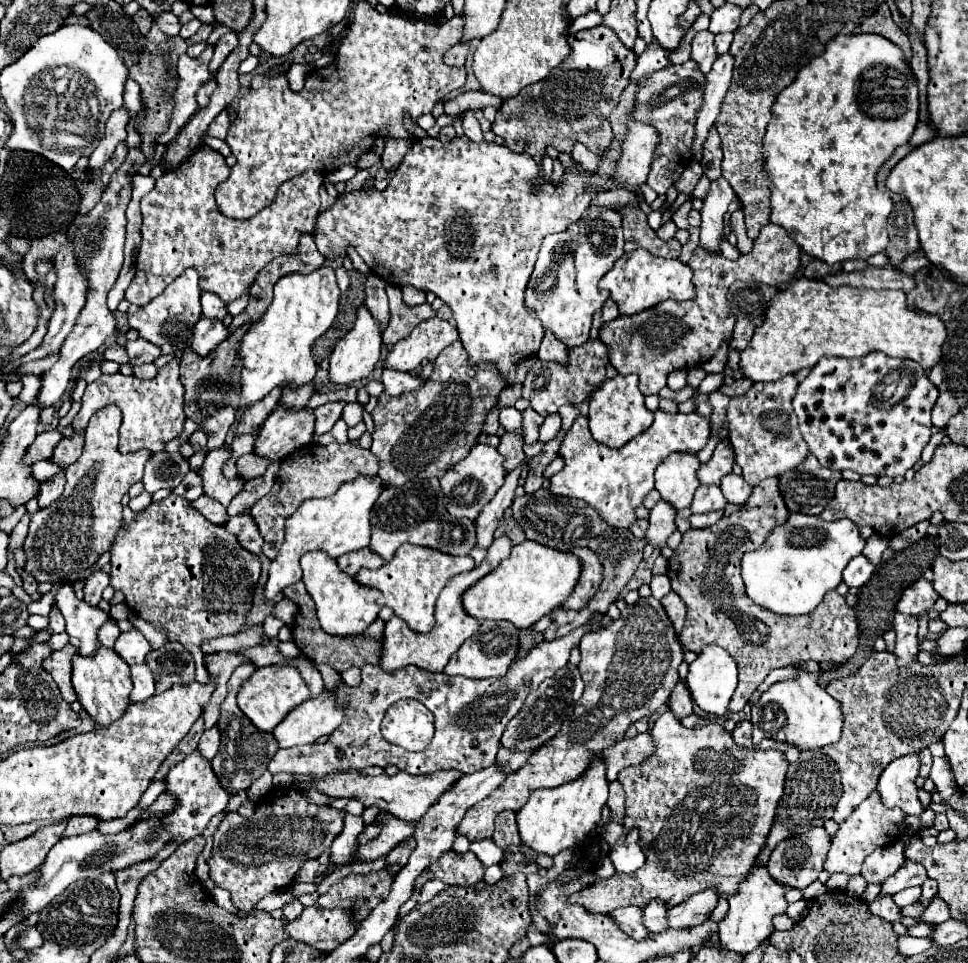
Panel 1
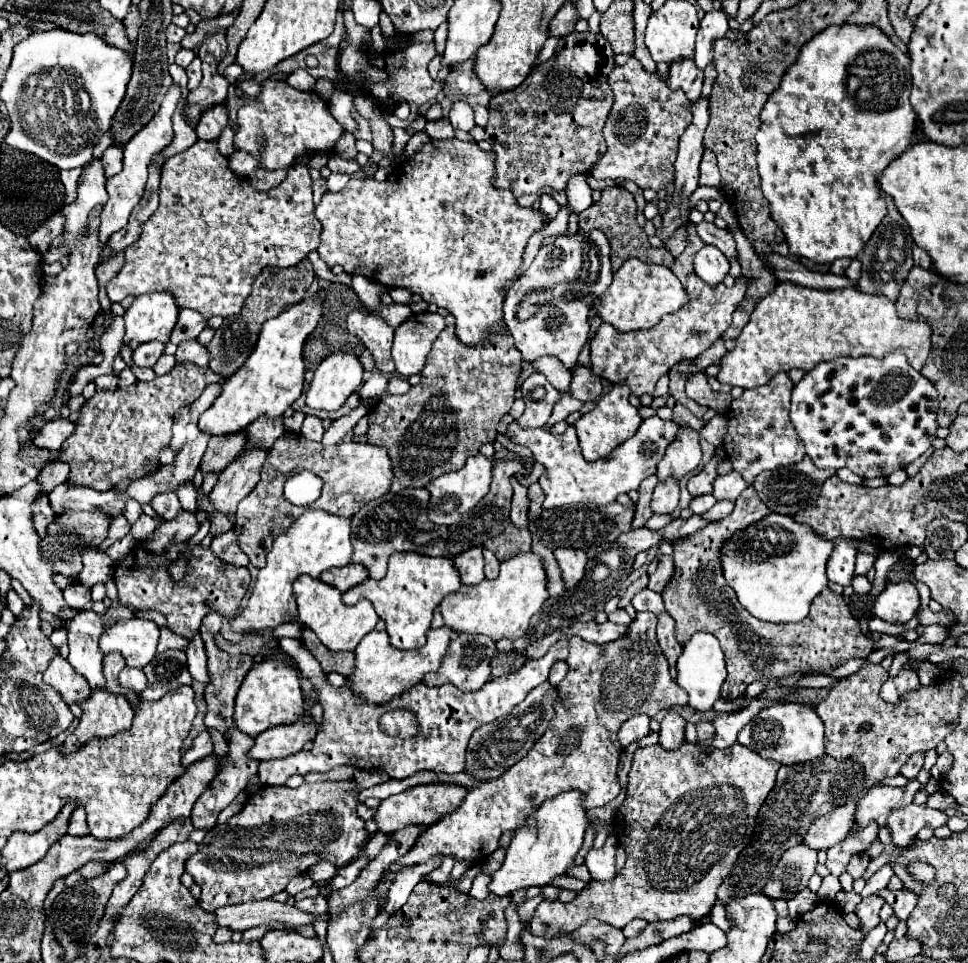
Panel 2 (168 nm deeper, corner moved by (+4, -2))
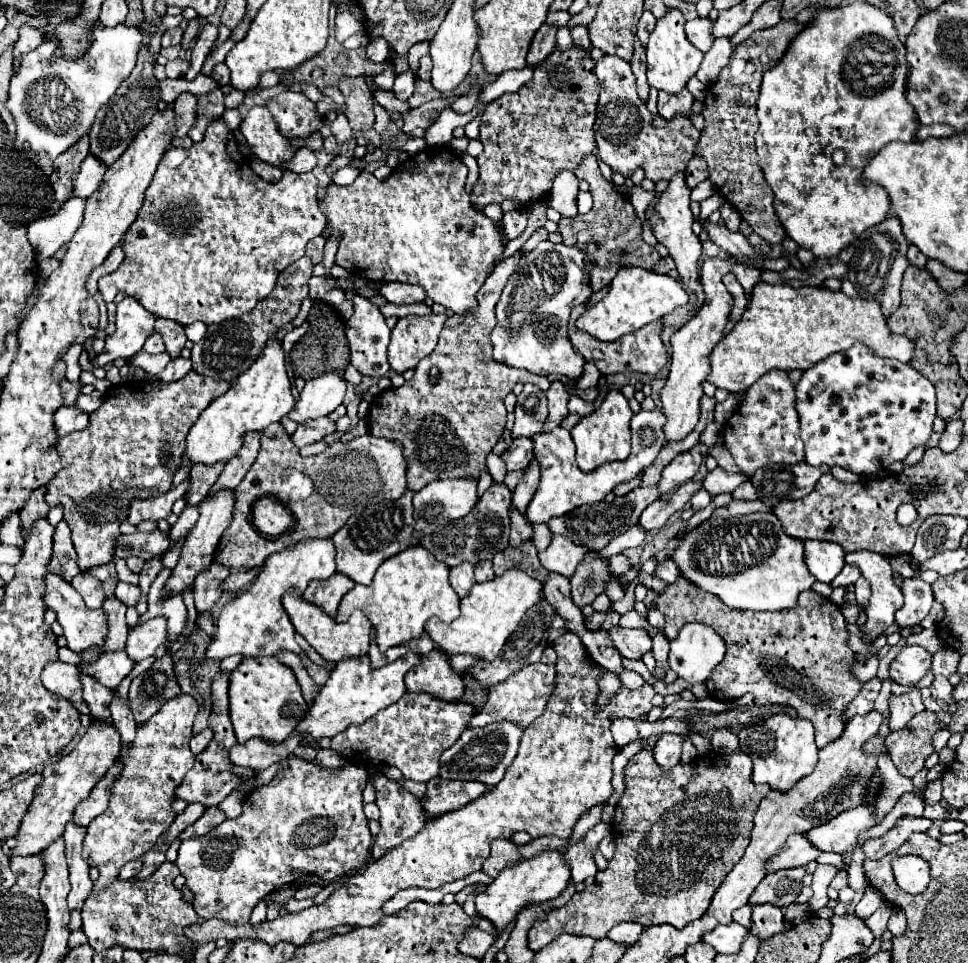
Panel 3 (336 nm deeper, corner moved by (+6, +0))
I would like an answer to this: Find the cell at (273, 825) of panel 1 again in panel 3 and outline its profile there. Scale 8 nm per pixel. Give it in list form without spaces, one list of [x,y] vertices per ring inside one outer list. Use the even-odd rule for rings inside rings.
[[[289,757],[289,769],[283,769],[279,771],[273,781],[269,785],[263,785],[263,787],[257,787],[253,793],[249,793],[243,801],[243,813],[237,817],[237,819],[225,819],[219,827],[215,827],[213,831],[209,831],[205,837],[197,837],[197,839],[187,839],[187,841],[181,841],[181,847],[179,847],[179,857],[177,857],[177,867],[181,871],[181,875],[187,879],[187,889],[193,893],[193,909],[199,917],[203,919],[213,919],[219,917],[227,923],[233,923],[233,925],[243,925],[249,921],[249,915],[253,911],[253,907],[257,905],[259,899],[263,899],[265,895],[281,889],[283,885],[291,885],[295,883],[301,875],[315,875],[319,879],[323,879],[325,883],[333,883],[345,875],[353,875],[355,871],[363,869],[365,863],[367,863],[367,857],[369,857],[369,849],[373,845],[373,837],[369,833],[369,827],[367,827],[367,817],[363,813],[363,789],[365,789],[365,783],[367,783],[367,771],[365,767],[361,765],[355,765],[355,763],[347,763],[339,769],[331,769],[331,767],[319,767],[315,761],[307,761],[303,757]]]

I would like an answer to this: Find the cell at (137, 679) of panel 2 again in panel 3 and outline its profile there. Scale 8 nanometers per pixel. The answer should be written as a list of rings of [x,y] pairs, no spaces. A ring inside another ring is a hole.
[[[113,651],[113,653],[103,653],[93,665],[85,665],[85,673],[93,673],[101,685],[115,689],[131,671],[133,671],[133,661],[127,657],[125,651]]]

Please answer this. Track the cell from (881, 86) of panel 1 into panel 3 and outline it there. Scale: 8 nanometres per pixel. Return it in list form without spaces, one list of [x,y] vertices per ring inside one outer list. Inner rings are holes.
[[[859,1],[835,9],[821,7],[789,43],[785,57],[765,73],[757,117],[759,167],[775,193],[775,211],[781,225],[799,247],[813,251],[815,257],[835,257],[865,229],[887,217],[889,195],[881,185],[873,185],[863,177],[867,161],[889,141],[901,139],[907,143],[917,133],[917,117],[907,101],[905,45],[897,37],[893,19],[881,9]],[[835,149],[845,151],[843,165],[831,161]]]

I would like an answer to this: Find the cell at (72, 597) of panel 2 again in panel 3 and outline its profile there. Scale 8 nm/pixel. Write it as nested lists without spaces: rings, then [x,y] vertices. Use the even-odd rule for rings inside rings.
[[[79,573],[73,581],[71,581],[73,589],[83,597],[83,601],[87,603],[87,607],[91,609],[99,609],[105,601],[105,595],[103,595],[103,587],[101,587],[101,581],[89,573]]]

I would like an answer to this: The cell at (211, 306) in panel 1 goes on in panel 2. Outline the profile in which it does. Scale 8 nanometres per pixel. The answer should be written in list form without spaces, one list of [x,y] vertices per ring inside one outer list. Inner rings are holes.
[[[183,309],[183,311],[179,313],[179,321],[177,321],[175,329],[173,329],[171,343],[179,345],[179,343],[185,341],[185,339],[193,339],[193,337],[197,337],[205,327],[207,327],[207,317],[205,317],[205,315],[199,315],[199,311]]]

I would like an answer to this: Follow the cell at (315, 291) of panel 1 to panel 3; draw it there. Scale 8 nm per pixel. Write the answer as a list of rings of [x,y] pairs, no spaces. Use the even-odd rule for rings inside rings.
[[[271,337],[263,355],[241,375],[233,387],[211,401],[211,405],[199,415],[197,423],[191,427],[187,435],[187,463],[203,463],[215,465],[219,461],[229,461],[237,455],[243,445],[243,437],[249,431],[263,431],[271,423],[279,423],[295,407],[295,399],[291,395],[291,381],[285,371],[285,357],[281,343],[277,337]]]

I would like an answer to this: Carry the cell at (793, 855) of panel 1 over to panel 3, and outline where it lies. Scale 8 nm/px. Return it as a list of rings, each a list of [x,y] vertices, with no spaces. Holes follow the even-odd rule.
[[[797,867],[797,869],[781,869],[773,875],[767,875],[757,889],[753,891],[753,895],[749,897],[751,905],[765,905],[771,903],[775,907],[787,907],[789,903],[793,903],[799,893],[801,893],[801,881],[805,875],[805,867]]]

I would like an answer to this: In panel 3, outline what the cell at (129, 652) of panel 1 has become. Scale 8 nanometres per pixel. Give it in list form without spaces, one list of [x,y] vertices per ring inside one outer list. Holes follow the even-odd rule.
[[[155,617],[143,625],[137,625],[129,633],[125,651],[137,663],[155,655],[161,645],[167,645],[167,621],[165,617]]]

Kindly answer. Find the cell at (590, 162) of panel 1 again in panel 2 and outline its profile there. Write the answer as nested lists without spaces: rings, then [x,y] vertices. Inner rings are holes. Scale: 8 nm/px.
[[[635,57],[615,67],[607,77],[615,95],[613,109],[603,129],[607,153],[591,169],[591,175],[595,179],[623,177],[635,181],[641,189],[667,189],[667,185],[673,183],[679,137],[691,123],[687,95],[683,95],[683,91],[671,91],[671,87],[667,87],[667,77],[663,79],[657,71],[645,71]]]

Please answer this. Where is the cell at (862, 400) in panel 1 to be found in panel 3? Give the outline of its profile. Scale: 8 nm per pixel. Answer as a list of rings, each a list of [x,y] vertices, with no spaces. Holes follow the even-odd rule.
[[[853,345],[845,353],[833,353],[825,361],[817,361],[817,365],[803,373],[795,391],[801,439],[805,443],[805,461],[813,467],[839,465],[857,475],[873,475],[877,469],[905,459],[909,451],[927,443],[933,433],[935,389],[931,381],[909,363],[877,357],[865,345]]]

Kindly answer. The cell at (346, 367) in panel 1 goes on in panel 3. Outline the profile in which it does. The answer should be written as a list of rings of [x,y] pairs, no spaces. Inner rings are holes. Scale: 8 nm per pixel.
[[[327,373],[305,383],[299,401],[288,414],[295,423],[305,423],[333,413],[345,397],[347,381],[339,373]]]

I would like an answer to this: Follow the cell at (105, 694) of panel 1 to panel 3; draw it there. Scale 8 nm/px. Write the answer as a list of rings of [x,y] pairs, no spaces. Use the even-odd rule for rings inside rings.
[[[93,721],[87,733],[81,737],[79,745],[69,755],[63,755],[55,763],[45,765],[41,771],[43,781],[37,787],[37,797],[29,805],[29,811],[23,817],[21,829],[15,835],[17,847],[13,849],[13,855],[23,855],[23,857],[37,855],[47,845],[51,845],[57,837],[61,837],[67,821],[71,821],[75,813],[75,807],[89,797],[91,789],[97,785],[97,781],[107,773],[107,769],[119,757],[119,751],[121,751],[121,743],[119,743],[117,729],[113,729],[113,725],[103,725]]]

